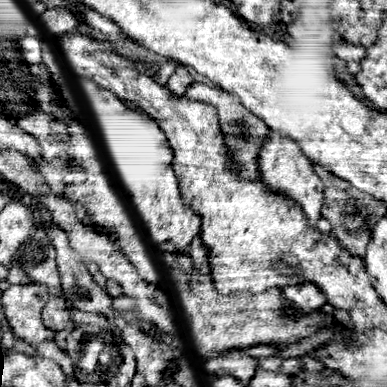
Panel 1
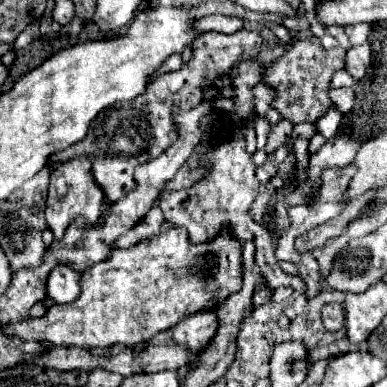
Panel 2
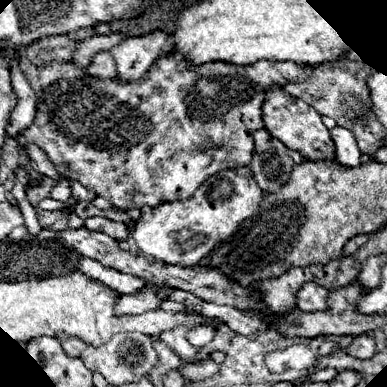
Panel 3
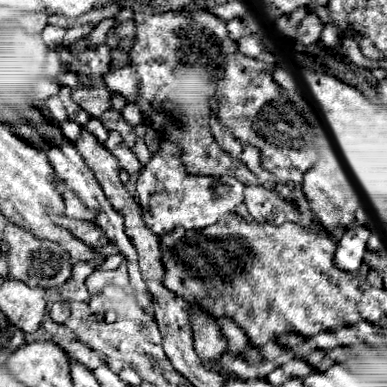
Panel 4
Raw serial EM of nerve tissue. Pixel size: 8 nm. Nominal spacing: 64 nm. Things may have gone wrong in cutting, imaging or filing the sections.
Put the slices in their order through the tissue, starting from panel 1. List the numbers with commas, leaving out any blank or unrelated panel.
1, 2, 4, 3

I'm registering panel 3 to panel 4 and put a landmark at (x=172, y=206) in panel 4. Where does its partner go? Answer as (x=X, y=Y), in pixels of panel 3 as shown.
(x=188, y=234)

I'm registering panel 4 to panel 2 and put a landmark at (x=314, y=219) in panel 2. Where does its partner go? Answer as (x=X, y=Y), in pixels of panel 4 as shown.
(x=82, y=218)

